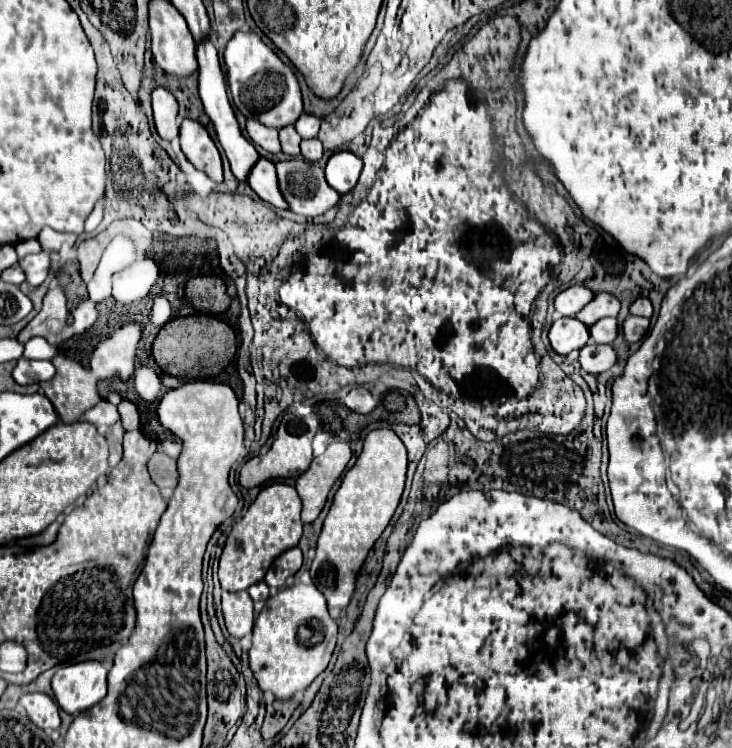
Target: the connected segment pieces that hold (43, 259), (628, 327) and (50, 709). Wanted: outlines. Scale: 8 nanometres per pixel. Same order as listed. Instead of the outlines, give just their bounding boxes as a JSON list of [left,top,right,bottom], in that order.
[[19,251,51,287],[623,315,649,343],[19,693,61,729]]

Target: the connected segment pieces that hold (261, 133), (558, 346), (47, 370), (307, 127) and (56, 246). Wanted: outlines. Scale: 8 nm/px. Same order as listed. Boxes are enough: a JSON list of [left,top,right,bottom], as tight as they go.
[[247,119,281,155],[549,317,589,355],[13,359,55,385],[295,113,321,139],[37,227,77,253]]

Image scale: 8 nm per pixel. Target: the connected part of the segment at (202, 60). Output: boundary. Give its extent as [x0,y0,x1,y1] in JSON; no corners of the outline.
[197,39,259,181]

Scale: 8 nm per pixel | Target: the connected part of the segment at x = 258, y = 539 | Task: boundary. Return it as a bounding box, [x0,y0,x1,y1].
[219,483,303,591]

